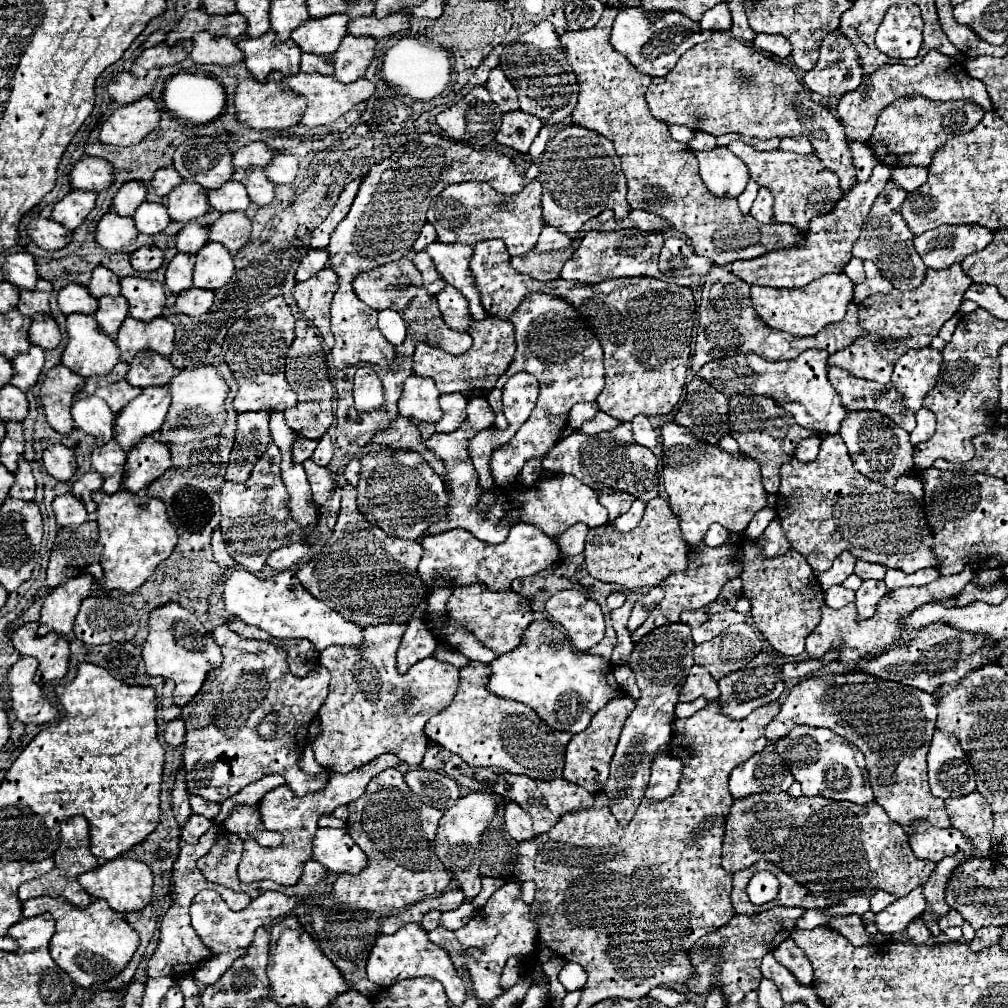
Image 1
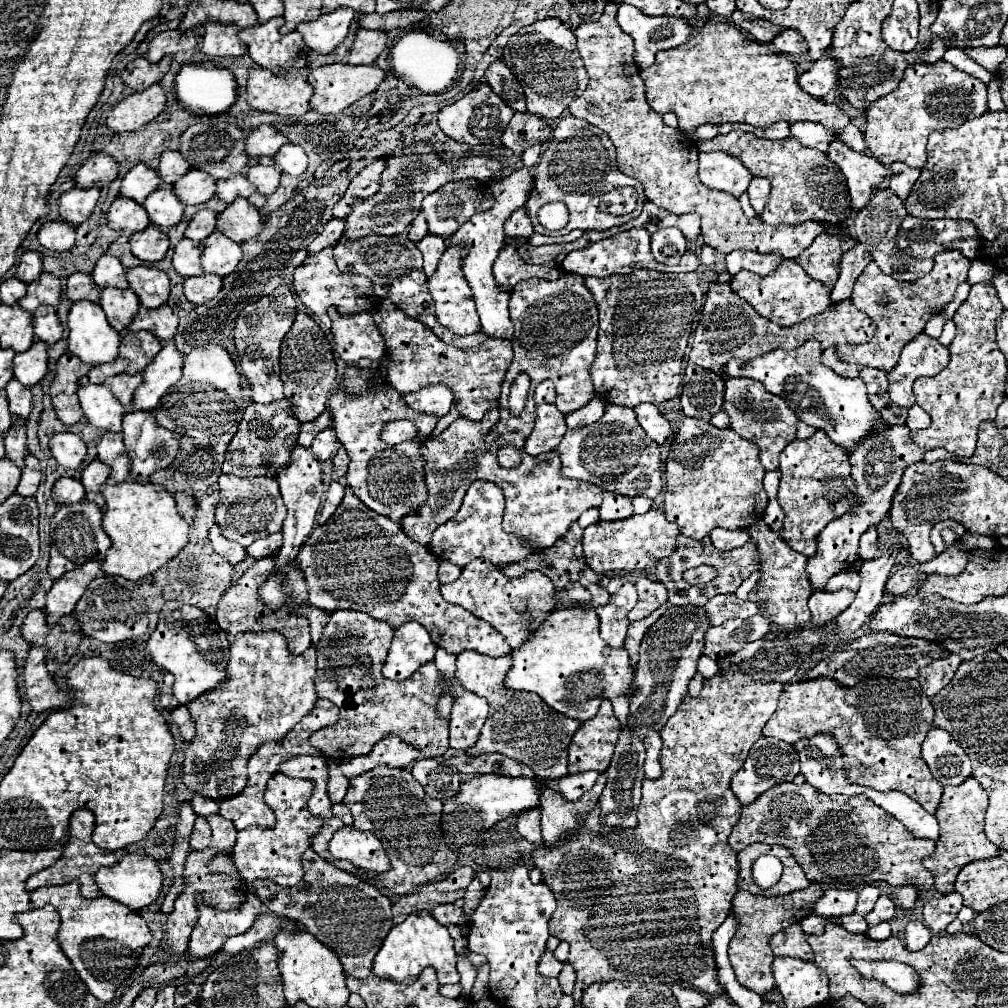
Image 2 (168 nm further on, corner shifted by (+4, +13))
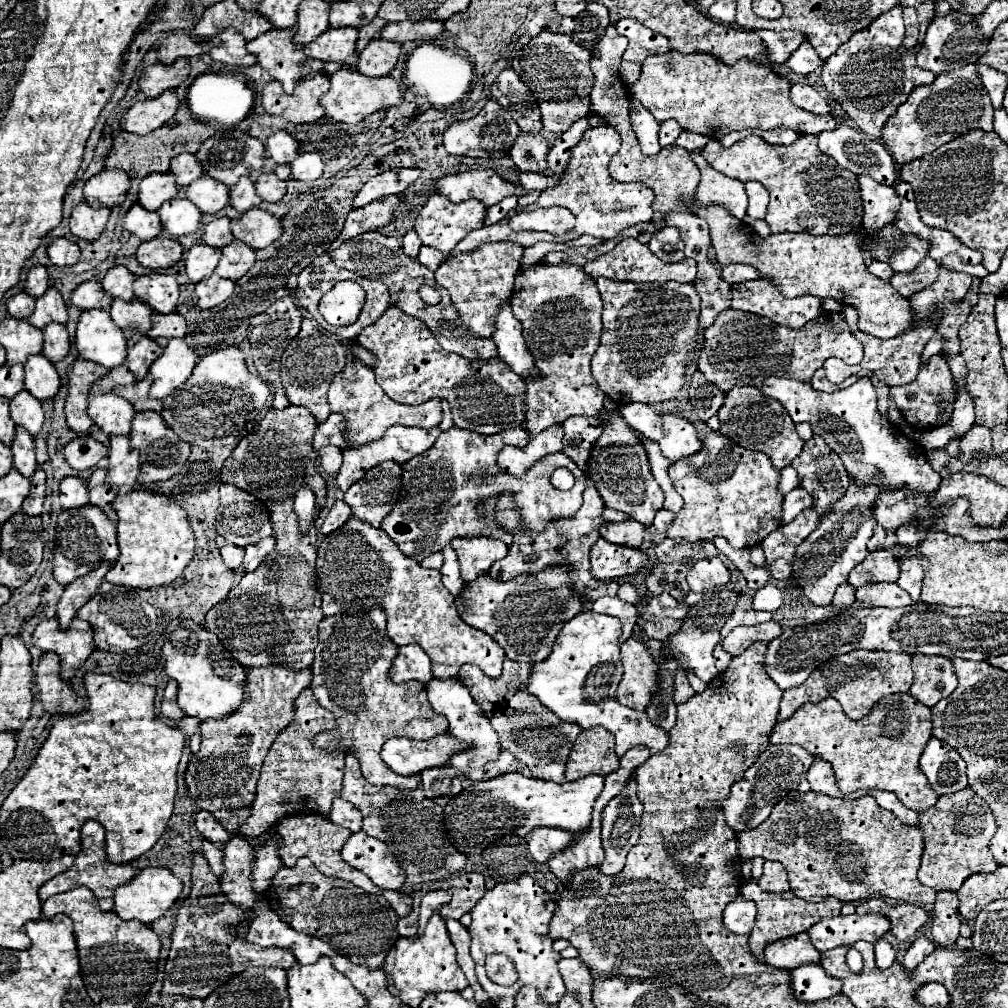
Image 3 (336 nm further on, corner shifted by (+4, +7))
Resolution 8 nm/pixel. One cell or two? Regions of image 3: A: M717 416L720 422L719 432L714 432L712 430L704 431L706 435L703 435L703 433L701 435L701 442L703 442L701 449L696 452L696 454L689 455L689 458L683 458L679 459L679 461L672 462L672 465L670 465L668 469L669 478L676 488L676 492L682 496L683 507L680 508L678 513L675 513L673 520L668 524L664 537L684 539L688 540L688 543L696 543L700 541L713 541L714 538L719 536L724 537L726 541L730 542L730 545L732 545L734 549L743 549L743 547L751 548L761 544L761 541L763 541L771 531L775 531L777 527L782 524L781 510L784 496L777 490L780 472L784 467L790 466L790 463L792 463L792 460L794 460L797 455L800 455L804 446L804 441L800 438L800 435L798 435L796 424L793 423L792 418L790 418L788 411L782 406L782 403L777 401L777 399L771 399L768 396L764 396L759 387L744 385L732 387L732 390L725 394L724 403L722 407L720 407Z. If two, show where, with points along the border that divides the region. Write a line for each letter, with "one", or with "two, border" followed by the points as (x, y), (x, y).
A: two, border (718, 433), (727, 436), (744, 448), (763, 452), (780, 470)

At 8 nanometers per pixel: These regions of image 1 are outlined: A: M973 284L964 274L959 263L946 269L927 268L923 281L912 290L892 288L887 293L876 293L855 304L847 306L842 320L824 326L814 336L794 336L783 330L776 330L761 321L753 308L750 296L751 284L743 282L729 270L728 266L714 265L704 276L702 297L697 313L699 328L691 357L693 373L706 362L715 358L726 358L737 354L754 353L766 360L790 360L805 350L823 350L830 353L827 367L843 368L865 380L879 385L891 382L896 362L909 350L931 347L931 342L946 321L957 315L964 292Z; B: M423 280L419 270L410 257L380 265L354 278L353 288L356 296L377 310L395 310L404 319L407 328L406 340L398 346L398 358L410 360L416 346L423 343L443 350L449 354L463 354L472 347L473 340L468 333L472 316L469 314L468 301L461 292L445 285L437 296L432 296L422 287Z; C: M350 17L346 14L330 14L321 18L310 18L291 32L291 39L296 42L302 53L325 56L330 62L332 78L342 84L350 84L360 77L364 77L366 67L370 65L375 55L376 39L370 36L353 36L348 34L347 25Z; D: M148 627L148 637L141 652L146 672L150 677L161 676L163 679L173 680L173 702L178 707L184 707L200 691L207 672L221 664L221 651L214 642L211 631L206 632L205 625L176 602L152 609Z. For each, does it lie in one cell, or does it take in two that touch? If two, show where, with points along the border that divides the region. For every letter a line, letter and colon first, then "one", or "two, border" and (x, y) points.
A: two, border (857, 304), (857, 323), (862, 333), (849, 345), (845, 345), (830, 354)
B: two, border (436, 296), (436, 305), (443, 321), (449, 327), (467, 333)
C: two, border (347, 33), (332, 53), (324, 55)
D: one

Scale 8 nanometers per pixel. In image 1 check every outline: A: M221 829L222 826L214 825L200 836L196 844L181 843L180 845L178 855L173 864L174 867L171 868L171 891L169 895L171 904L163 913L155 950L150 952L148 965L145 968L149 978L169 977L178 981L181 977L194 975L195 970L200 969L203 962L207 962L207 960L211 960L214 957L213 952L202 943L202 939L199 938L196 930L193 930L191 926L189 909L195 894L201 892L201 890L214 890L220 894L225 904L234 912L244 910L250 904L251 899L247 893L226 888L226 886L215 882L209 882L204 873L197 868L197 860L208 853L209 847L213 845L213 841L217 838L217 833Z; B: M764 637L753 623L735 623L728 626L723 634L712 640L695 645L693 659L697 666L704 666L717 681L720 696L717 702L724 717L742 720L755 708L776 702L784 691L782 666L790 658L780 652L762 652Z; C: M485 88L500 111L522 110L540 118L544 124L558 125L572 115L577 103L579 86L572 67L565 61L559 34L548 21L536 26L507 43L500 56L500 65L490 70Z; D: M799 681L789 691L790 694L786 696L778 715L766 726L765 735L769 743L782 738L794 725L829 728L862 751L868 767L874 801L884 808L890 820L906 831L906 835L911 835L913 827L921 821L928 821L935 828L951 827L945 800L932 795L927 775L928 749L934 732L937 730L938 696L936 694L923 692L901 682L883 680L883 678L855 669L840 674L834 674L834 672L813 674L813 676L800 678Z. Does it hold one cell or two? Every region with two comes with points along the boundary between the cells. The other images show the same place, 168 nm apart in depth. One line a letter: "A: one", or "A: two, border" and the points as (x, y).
A: one
B: two, border (761, 651), (743, 666), (726, 673), (717, 681)
C: two, border (500, 67), (515, 90), (519, 108)
D: one

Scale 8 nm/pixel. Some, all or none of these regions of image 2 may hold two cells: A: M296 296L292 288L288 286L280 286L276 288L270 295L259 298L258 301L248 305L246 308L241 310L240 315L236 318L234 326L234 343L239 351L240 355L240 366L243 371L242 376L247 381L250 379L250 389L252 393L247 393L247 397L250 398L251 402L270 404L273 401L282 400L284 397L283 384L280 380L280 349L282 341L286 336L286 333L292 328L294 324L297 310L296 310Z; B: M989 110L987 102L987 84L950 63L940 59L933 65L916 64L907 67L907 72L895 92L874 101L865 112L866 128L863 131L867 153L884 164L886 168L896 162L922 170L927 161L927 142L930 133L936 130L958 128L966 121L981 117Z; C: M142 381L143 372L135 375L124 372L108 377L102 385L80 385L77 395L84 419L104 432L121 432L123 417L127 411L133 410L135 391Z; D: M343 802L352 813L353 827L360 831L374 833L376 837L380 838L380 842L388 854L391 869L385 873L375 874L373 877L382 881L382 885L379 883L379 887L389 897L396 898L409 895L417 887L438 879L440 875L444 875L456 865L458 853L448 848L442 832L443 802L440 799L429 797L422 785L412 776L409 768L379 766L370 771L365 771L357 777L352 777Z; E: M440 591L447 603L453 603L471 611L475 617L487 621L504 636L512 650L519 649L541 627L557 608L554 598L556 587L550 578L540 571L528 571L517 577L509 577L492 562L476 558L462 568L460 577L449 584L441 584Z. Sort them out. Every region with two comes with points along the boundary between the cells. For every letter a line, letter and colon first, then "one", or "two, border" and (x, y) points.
A: one
B: one
C: two, border (103, 383), (115, 397), (128, 410)
D: one
E: one

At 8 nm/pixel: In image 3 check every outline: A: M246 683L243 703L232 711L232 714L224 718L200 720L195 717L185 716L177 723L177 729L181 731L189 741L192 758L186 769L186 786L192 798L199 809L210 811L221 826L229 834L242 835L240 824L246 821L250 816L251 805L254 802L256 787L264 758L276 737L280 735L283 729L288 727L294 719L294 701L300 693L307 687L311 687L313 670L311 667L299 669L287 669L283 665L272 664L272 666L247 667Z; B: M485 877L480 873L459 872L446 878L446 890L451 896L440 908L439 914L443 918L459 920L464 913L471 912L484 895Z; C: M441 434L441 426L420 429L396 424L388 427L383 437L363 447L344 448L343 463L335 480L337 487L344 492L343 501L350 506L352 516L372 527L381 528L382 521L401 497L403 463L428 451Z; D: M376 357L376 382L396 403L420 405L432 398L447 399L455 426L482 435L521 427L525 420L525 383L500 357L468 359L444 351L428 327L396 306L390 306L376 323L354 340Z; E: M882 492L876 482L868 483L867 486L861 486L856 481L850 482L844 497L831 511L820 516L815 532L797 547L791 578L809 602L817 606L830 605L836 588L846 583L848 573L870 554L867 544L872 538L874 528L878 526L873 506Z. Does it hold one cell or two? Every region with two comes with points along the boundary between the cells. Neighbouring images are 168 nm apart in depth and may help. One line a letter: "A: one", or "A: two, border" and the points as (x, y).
A: two, border (201, 720), (199, 725), (199, 747), (192, 755)
B: one
C: two, border (402, 464), (393, 459), (386, 459), (379, 464), (375, 464), (344, 492)
D: one
E: one

